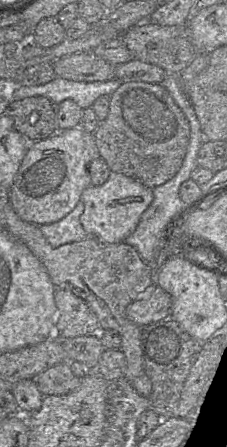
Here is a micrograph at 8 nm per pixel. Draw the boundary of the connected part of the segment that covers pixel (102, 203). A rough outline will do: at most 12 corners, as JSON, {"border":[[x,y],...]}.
{"border":[[111,172],[83,191],[89,237],[124,242],[152,188]]}

